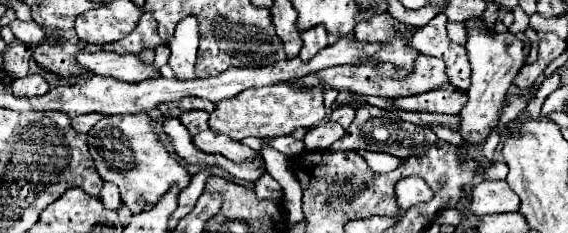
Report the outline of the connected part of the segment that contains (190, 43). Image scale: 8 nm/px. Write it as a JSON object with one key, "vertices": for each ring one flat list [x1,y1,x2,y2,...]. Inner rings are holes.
{"vertices":[[187,16,179,22,175,36,169,42,169,48,171,48,169,66,173,68,175,78,179,78,179,80,195,78,197,44,199,44,197,20,195,20,195,16]]}

